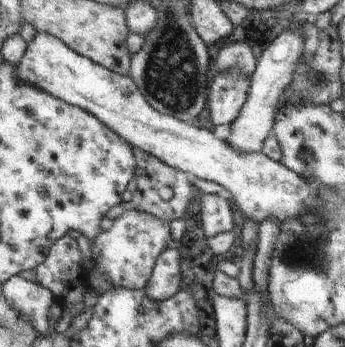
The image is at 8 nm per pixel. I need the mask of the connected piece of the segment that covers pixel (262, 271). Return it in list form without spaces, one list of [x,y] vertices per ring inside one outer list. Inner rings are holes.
[[[264,220],[258,224],[258,238],[256,238],[256,256],[254,256],[254,286],[264,294],[268,284],[268,268],[270,268],[270,254],[274,250],[274,244],[278,240],[280,224],[272,220]]]

